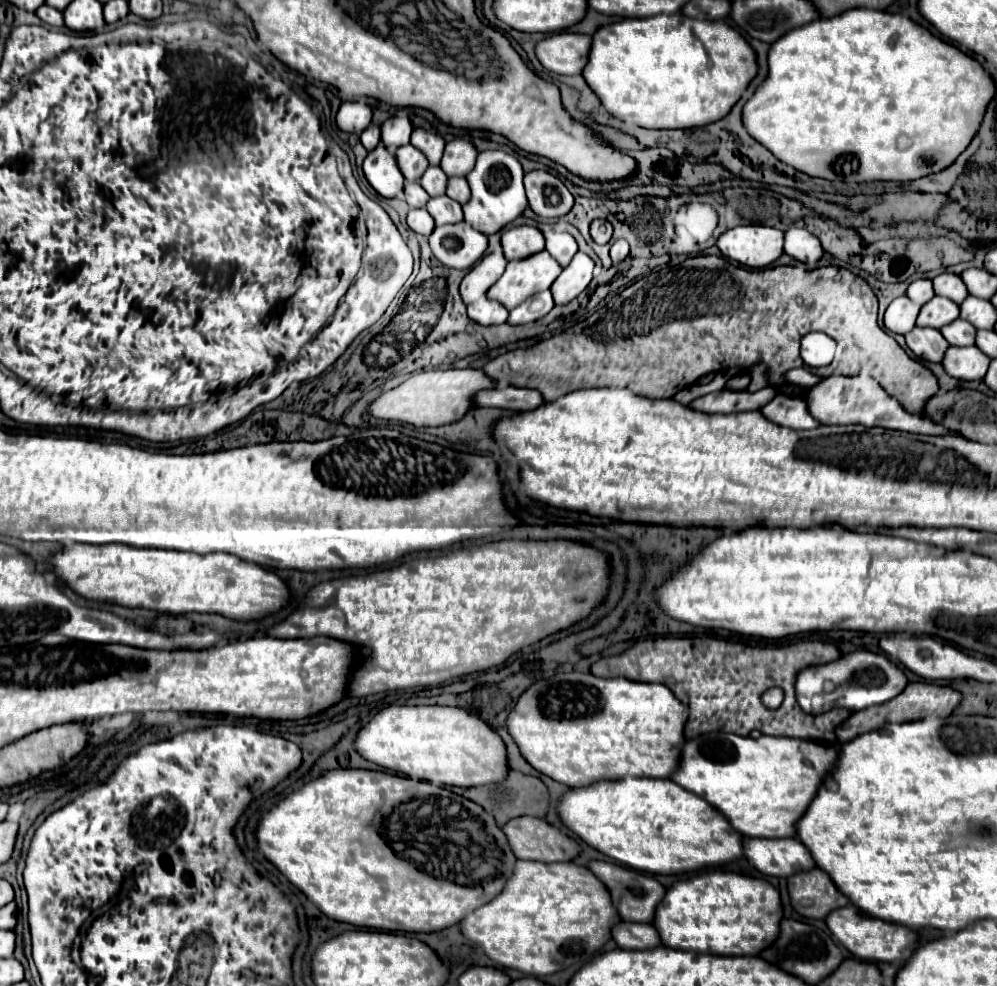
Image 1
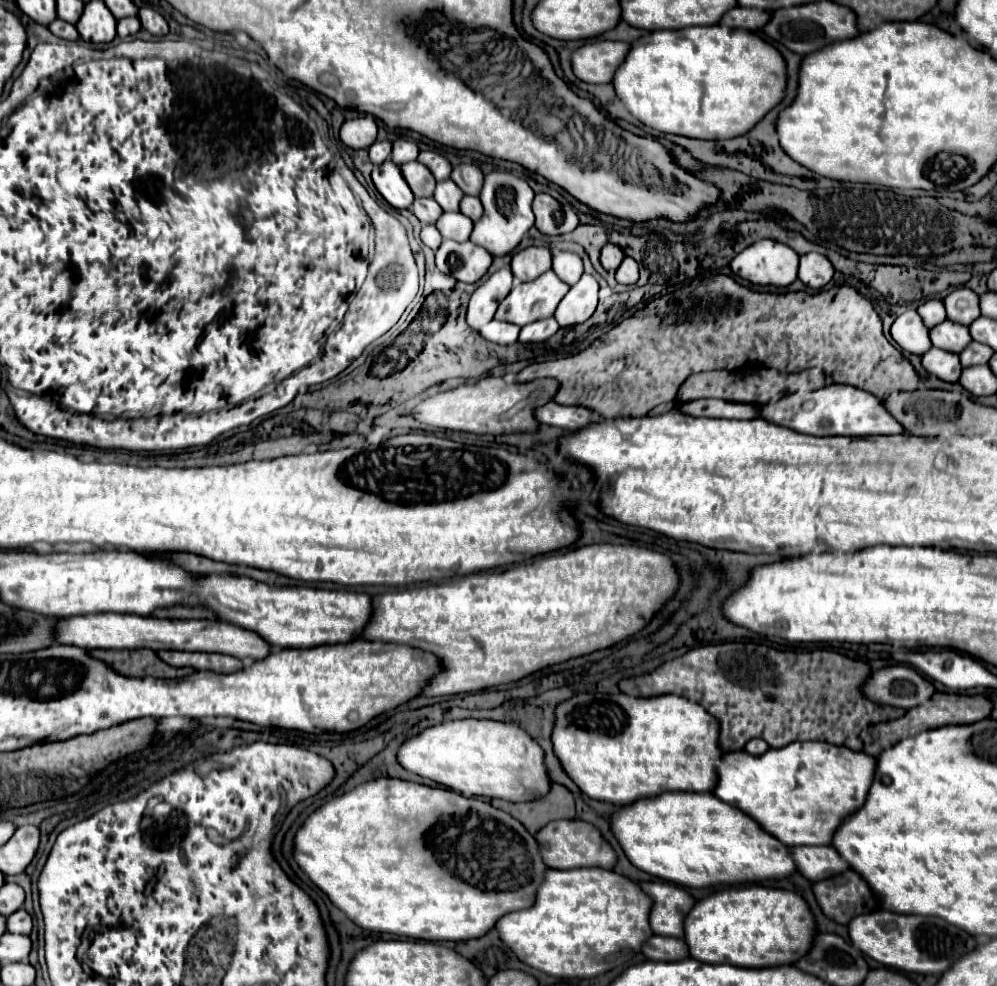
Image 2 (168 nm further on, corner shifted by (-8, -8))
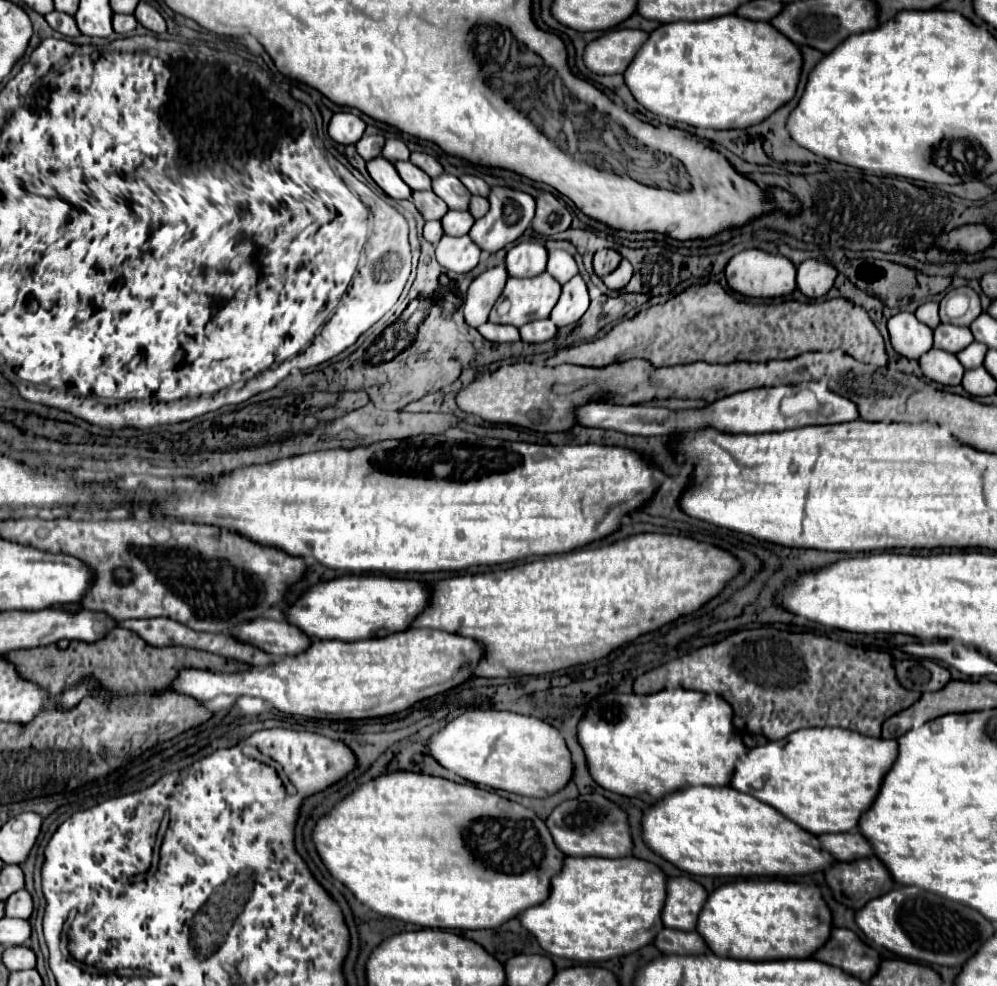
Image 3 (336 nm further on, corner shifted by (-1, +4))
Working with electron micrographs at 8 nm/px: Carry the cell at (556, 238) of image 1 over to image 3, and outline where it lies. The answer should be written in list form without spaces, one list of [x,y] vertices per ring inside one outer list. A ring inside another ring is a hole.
[[[553,249],[553,251],[549,251],[547,271],[563,285],[563,283],[567,283],[573,275],[577,275],[577,263],[575,263],[575,259],[573,259],[567,251],[563,251],[563,249]]]

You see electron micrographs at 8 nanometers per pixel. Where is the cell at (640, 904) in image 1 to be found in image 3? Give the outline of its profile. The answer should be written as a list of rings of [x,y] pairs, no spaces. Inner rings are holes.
[[[689,877],[667,879],[667,899],[661,911],[665,927],[695,931],[699,911],[707,899],[707,891]]]

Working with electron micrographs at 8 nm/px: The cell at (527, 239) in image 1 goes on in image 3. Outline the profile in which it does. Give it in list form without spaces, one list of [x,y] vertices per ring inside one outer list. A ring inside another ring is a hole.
[[[521,241],[507,251],[507,271],[511,277],[533,277],[545,271],[547,249],[537,241]]]

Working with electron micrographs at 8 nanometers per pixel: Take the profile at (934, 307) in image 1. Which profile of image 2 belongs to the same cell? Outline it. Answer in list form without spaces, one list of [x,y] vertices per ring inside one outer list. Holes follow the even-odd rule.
[[[948,319],[940,325],[936,325],[934,329],[930,329],[930,339],[932,339],[934,347],[946,349],[950,353],[962,353],[972,343],[968,327],[956,325]]]

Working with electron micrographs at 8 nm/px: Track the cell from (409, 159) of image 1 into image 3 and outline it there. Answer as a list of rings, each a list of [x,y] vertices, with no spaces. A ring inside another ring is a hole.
[[[397,161],[395,163],[401,179],[413,189],[413,191],[429,191],[431,189],[431,179],[427,177],[425,171],[421,171],[417,165],[411,161]]]

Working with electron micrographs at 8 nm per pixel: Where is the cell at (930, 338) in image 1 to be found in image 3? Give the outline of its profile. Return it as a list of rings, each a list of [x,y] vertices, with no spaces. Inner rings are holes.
[[[935,347],[919,357],[919,365],[927,379],[941,385],[959,385],[965,371],[953,353],[945,353],[943,349]]]

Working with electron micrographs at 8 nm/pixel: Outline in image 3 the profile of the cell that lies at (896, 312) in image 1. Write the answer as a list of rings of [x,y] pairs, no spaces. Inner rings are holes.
[[[899,311],[887,321],[887,329],[891,335],[891,345],[895,351],[907,359],[919,359],[933,347],[933,331],[917,321],[917,317],[909,311]]]

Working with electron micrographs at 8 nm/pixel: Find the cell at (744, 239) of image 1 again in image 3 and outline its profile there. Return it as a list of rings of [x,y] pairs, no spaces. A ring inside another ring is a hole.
[[[745,249],[737,255],[733,255],[725,267],[727,283],[735,291],[739,291],[743,295],[751,295],[751,297],[781,297],[781,295],[791,293],[797,287],[795,271],[797,271],[797,267],[787,257],[767,253],[763,249]]]

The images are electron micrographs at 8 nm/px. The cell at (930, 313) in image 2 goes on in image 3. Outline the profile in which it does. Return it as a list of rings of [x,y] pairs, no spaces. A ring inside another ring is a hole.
[[[927,301],[927,303],[923,303],[923,305],[919,305],[917,307],[917,311],[915,311],[915,315],[917,315],[917,319],[919,321],[923,321],[925,325],[929,325],[931,329],[935,329],[941,321],[939,321],[939,305],[935,303],[935,301]]]

